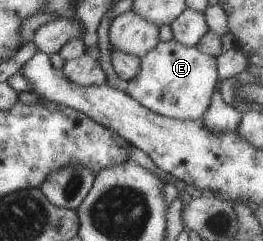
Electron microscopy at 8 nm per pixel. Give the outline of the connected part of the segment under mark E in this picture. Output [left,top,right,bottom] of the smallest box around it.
[124,40,216,120]

